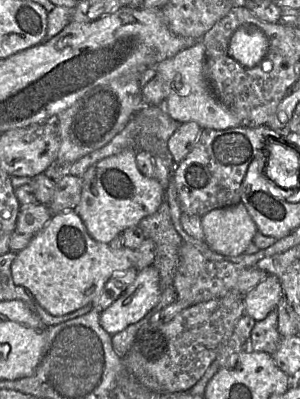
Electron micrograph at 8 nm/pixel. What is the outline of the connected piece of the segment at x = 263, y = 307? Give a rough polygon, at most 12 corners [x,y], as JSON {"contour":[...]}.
{"contour":[[266,275],[244,296],[245,313],[263,320],[283,296]]}

